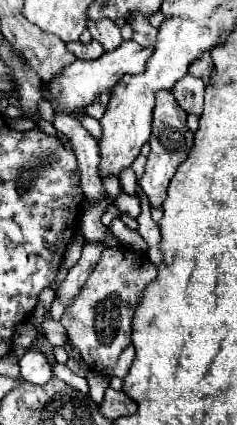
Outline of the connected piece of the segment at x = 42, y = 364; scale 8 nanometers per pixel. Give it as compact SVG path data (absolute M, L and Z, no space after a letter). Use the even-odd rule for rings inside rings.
M27 349L19 361L19 367L21 367L21 377L33 385L45 385L53 377L51 365L41 351Z

